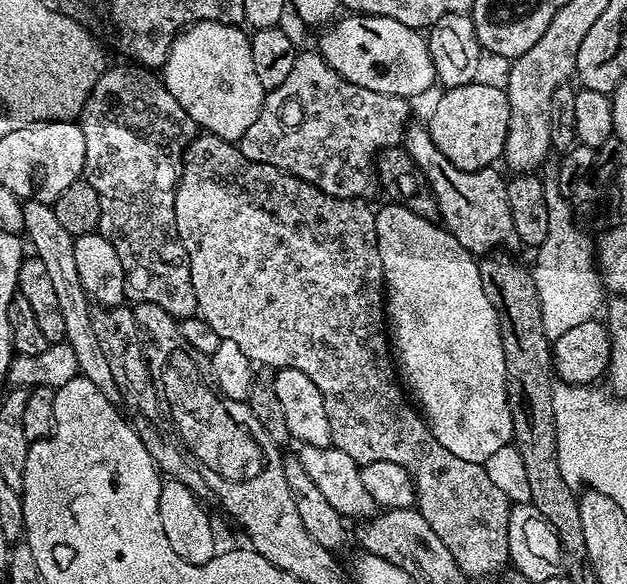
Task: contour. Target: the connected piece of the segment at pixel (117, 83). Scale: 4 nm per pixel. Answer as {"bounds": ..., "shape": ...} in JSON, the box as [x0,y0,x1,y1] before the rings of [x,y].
{"bounds":[78,68,199,321],"shape":[[[107,68],[88,93],[78,118],[86,144],[82,175],[98,194],[102,214],[97,232],[110,240],[122,260],[127,296],[133,298],[135,304],[154,303],[180,321],[199,312],[189,259],[177,237],[177,223],[174,221],[176,184],[184,165],[184,153],[198,135],[198,126],[170,95],[157,74],[134,71]]]}

